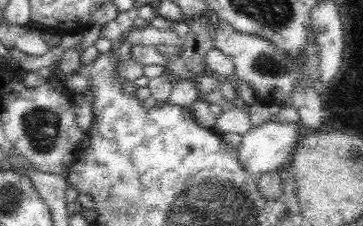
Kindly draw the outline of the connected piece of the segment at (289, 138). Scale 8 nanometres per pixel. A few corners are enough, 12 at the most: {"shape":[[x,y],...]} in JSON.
{"shape":[[274,119],[250,128],[238,147],[254,178],[287,167],[303,132]]}

